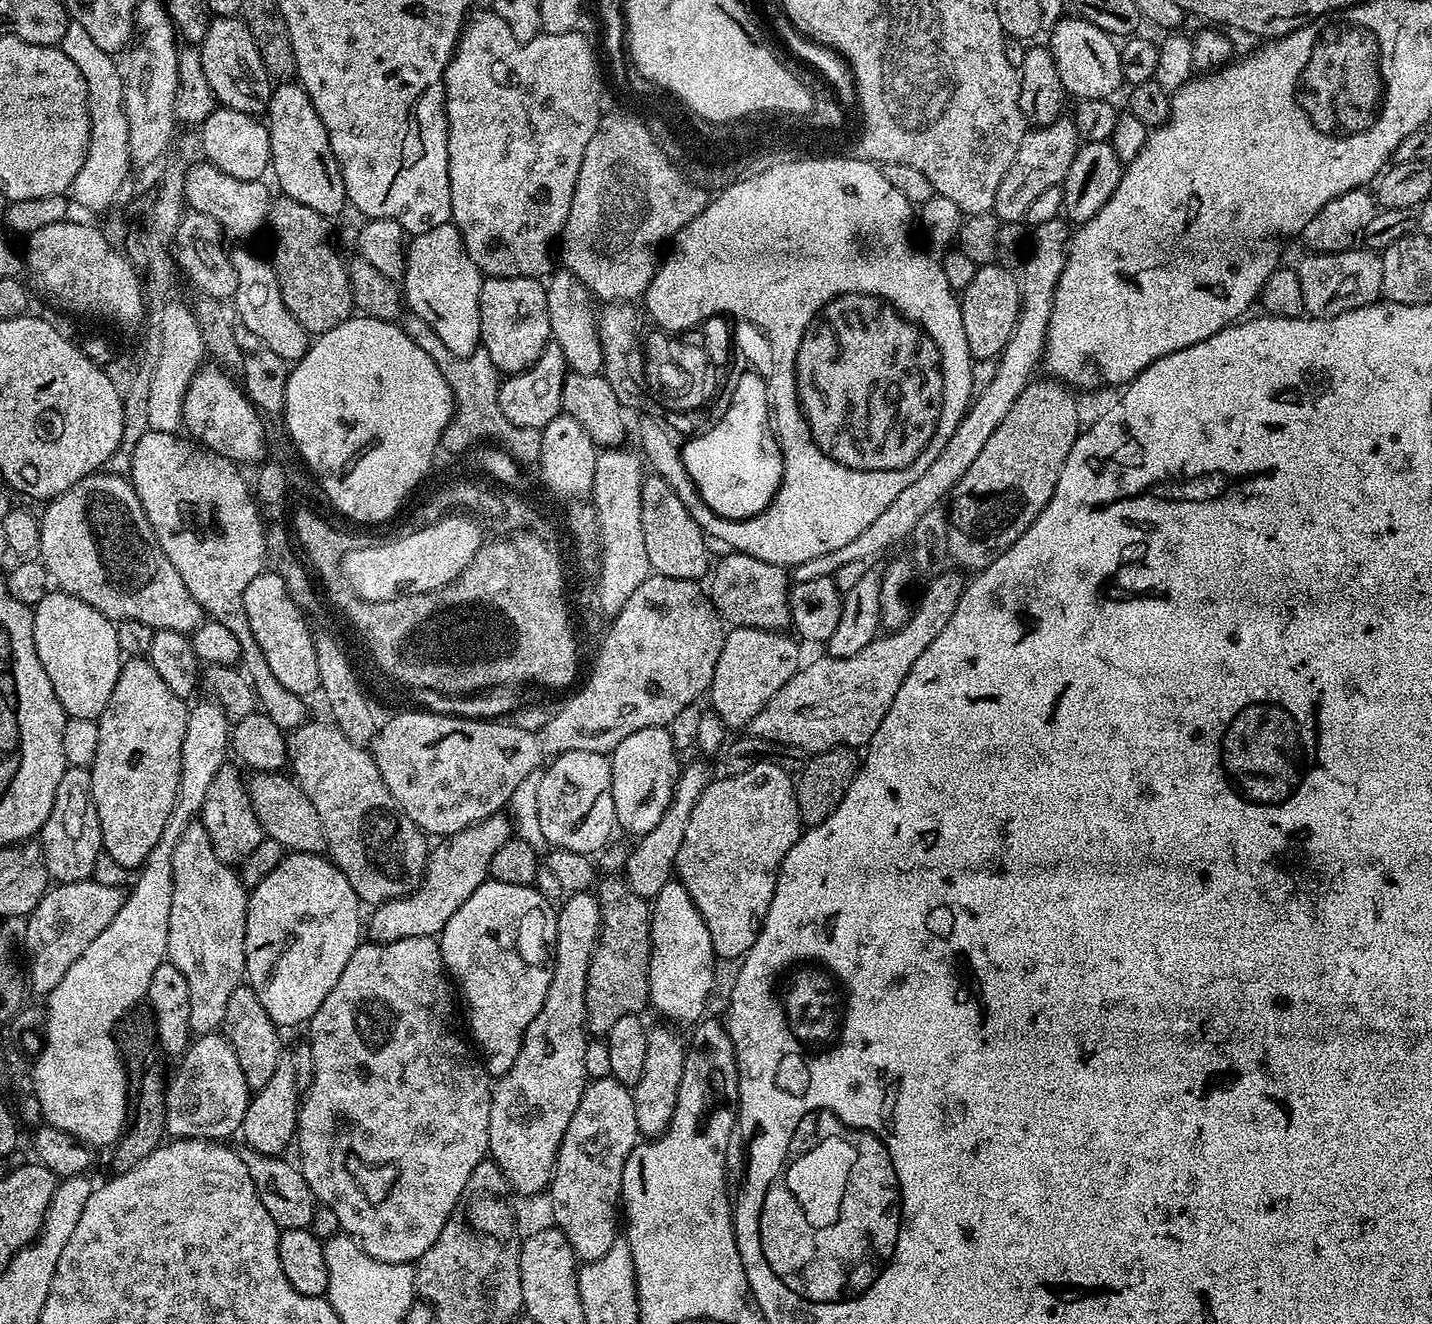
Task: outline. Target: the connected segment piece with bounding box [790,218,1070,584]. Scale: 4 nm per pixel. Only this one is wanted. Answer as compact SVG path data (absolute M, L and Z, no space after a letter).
M1057 218L1050 222L1042 222L1035 225L1036 237L1032 240L1032 249L1027 249L1022 260L1022 269L1018 279L1020 281L1020 316L1016 319L1014 330L1006 342L1006 346L1000 351L998 363L995 365L996 373L988 380L984 389L975 393L974 399L969 403L968 410L958 422L954 434L950 434L950 442L942 446L942 454L930 462L926 474L922 478L910 482L858 538L846 542L838 550L830 550L830 554L821 554L819 558L809 558L806 562L795 565L791 569L790 576L795 583L810 582L810 578L822 578L823 576L835 577L838 566L846 566L846 562L858 562L859 560L871 561L872 556L884 552L887 548L895 546L899 540L907 541L911 537L914 526L918 526L918 518L926 514L926 510L937 507L940 500L949 495L956 483L970 470L970 462L978 458L982 446L990 439L990 434L998 430L1002 418L1010 414L1010 406L1022 394L1022 390L1033 379L1035 368L1039 369L1044 355L1044 343L1048 333L1048 323L1052 313L1054 302L1054 290L1058 286L1058 278L1064 269L1064 263L1068 257L1068 246L1070 243L1070 228L1063 219Z

